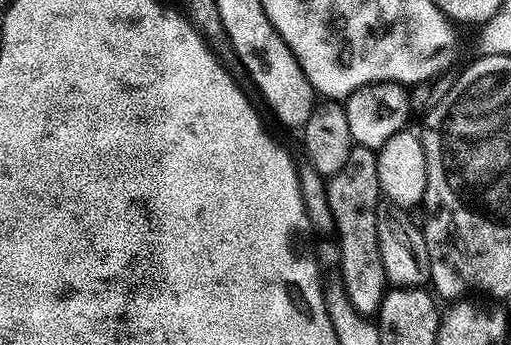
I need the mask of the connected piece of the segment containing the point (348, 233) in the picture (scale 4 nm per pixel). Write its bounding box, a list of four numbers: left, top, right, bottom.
[326,145,388,319]

